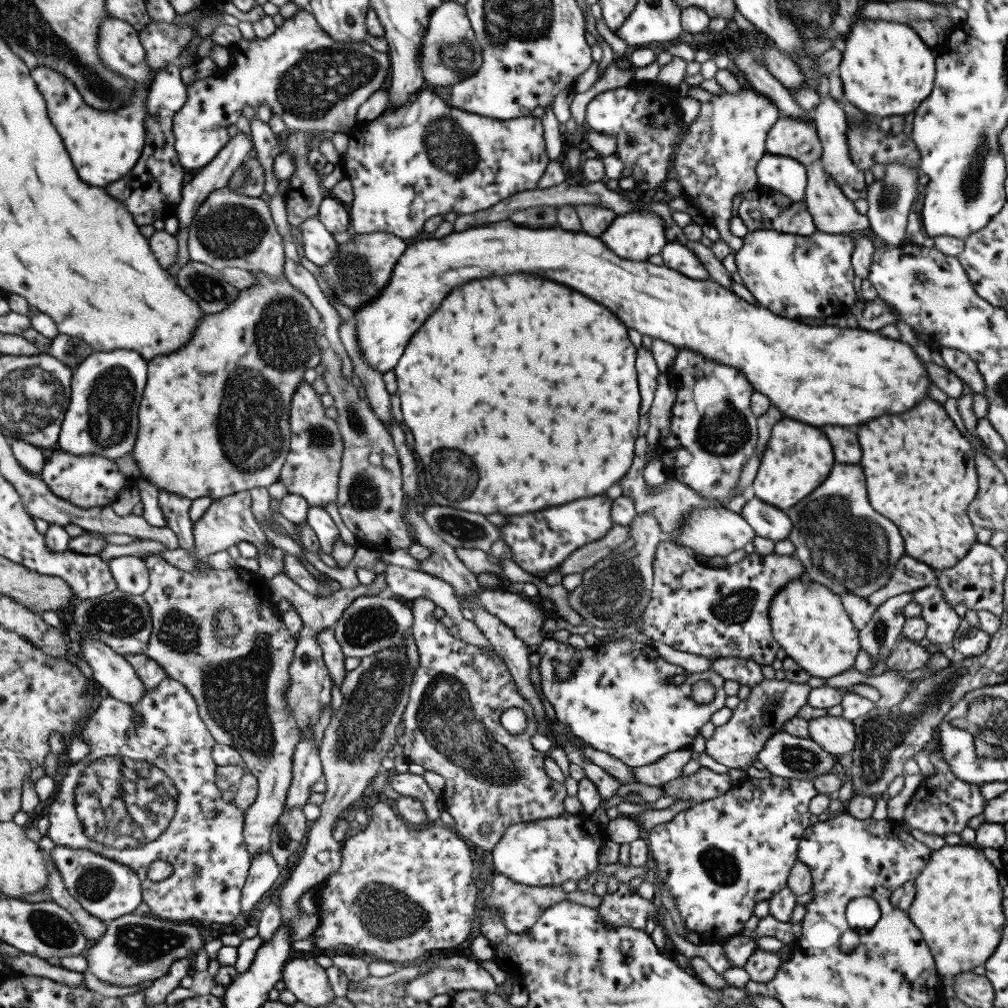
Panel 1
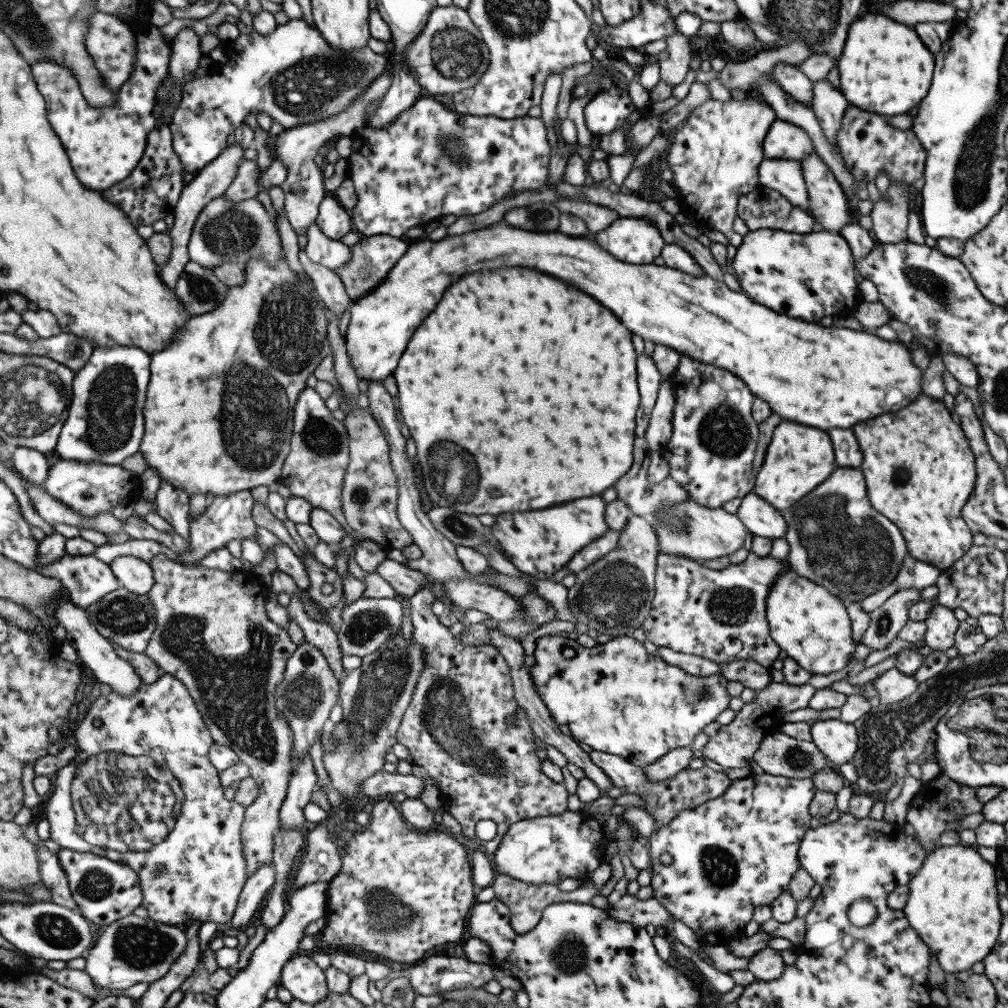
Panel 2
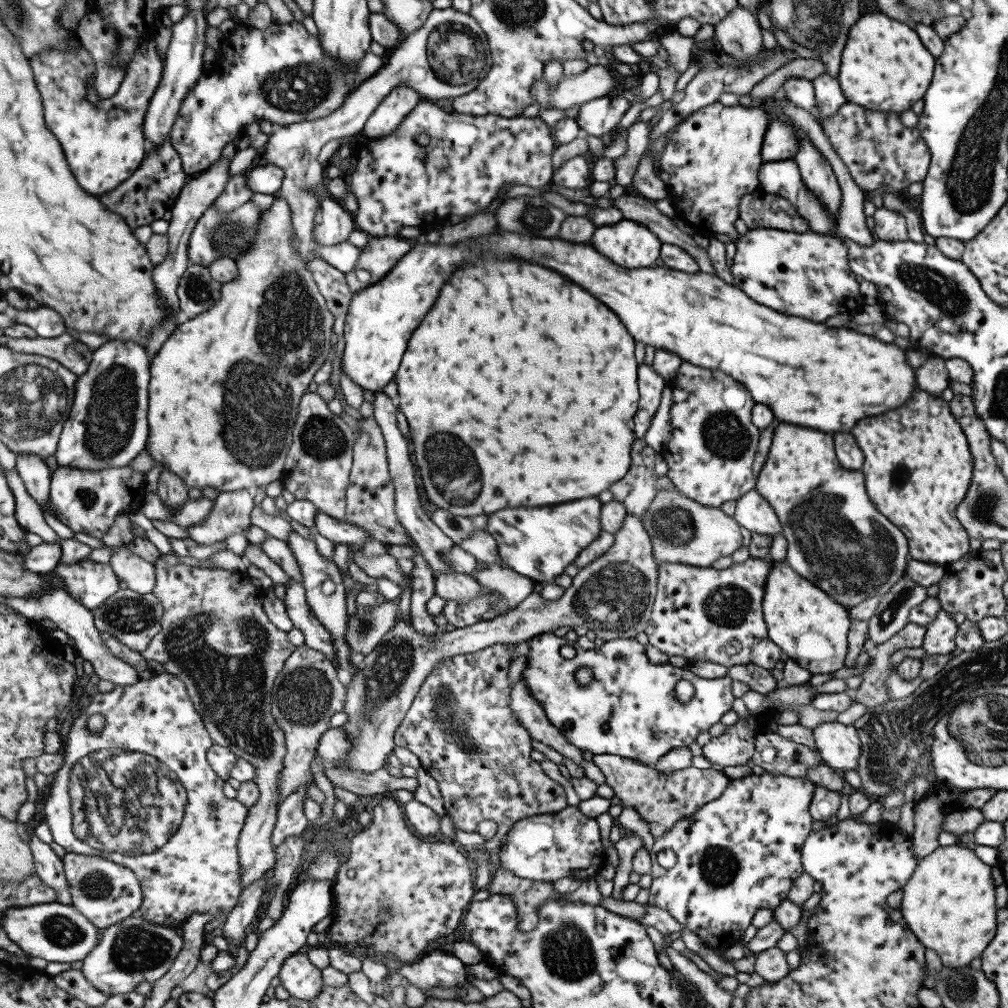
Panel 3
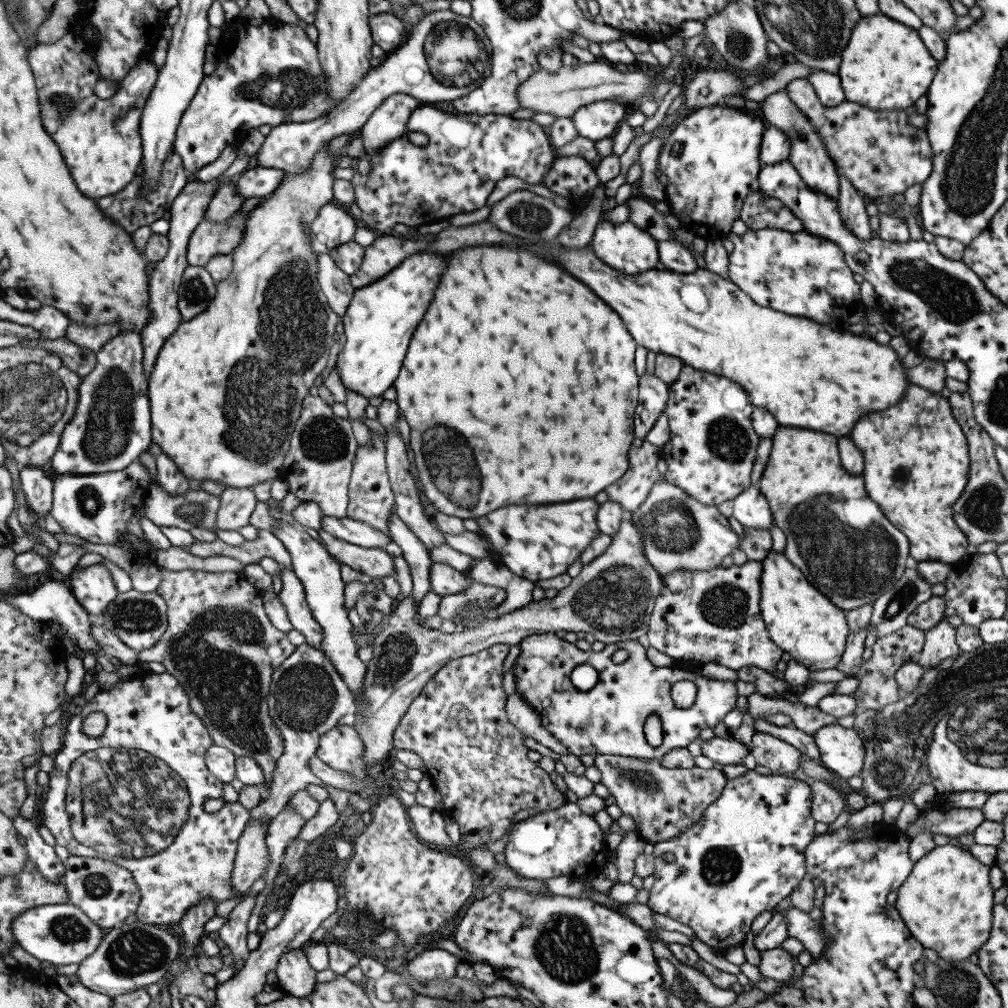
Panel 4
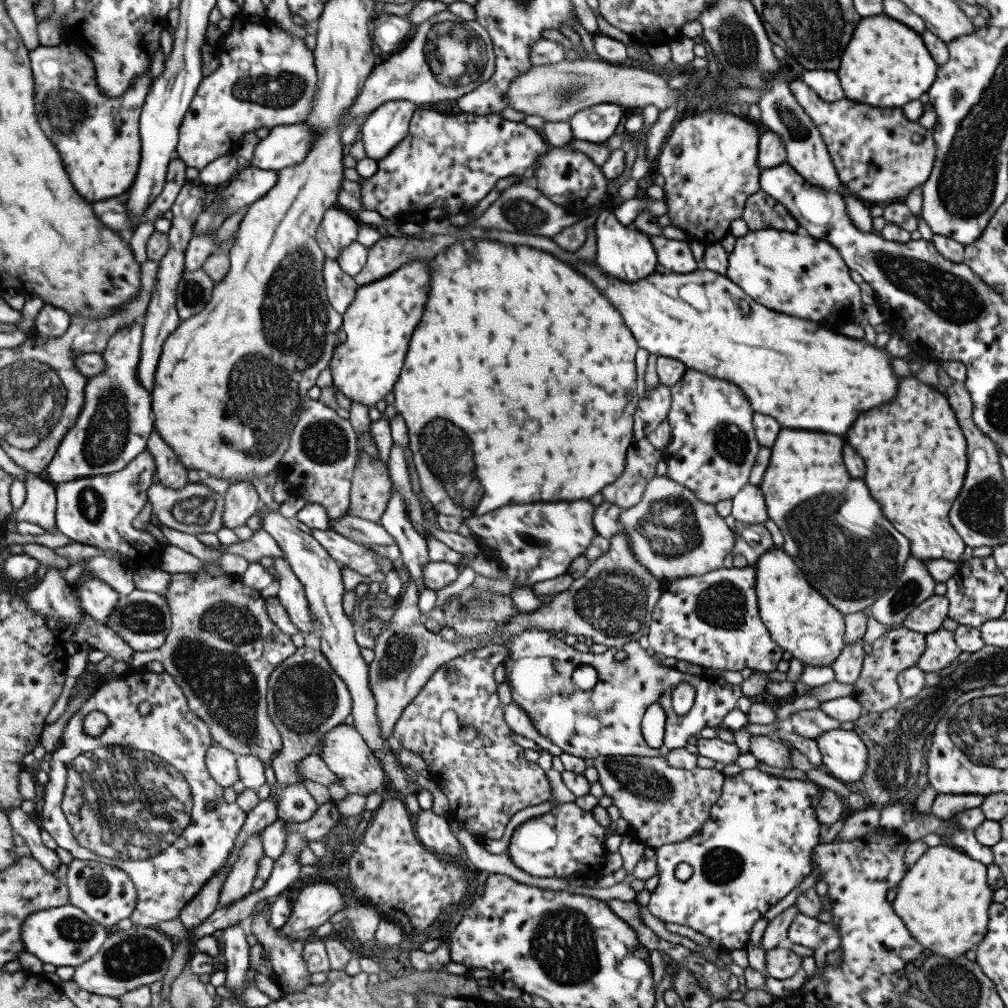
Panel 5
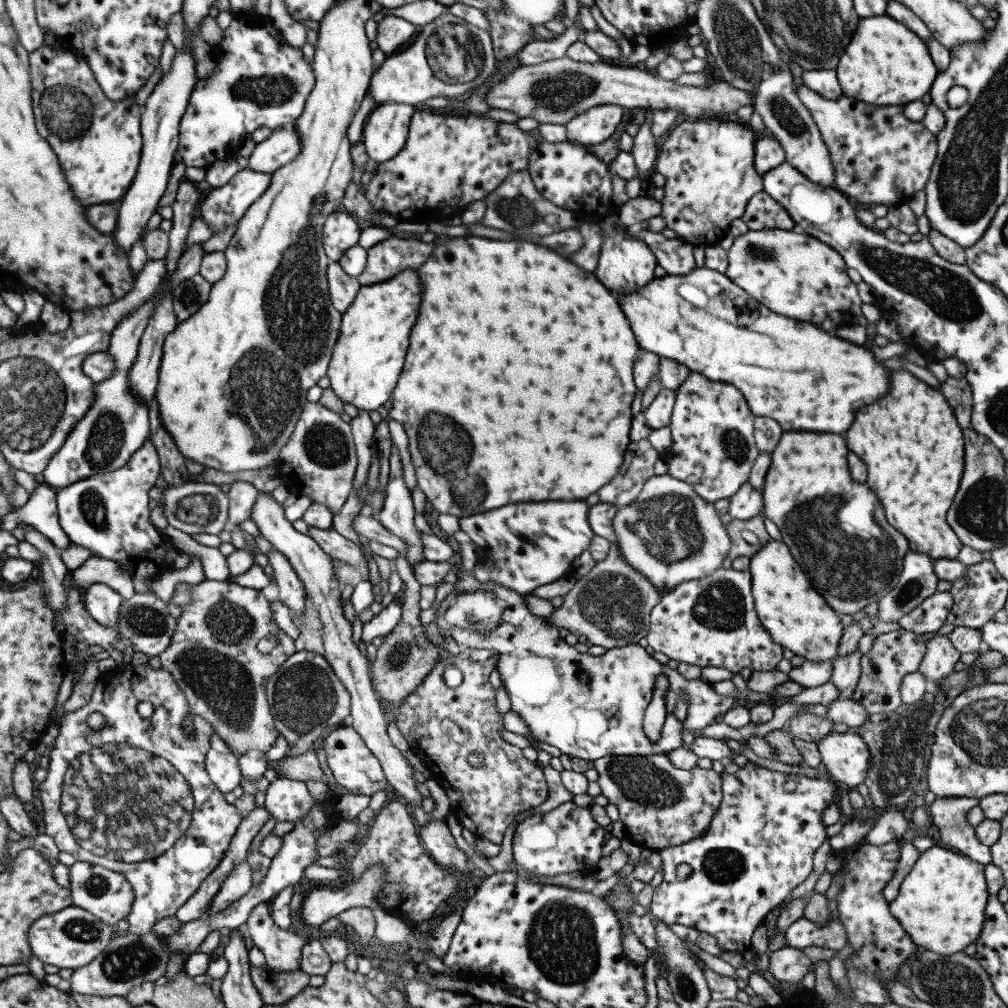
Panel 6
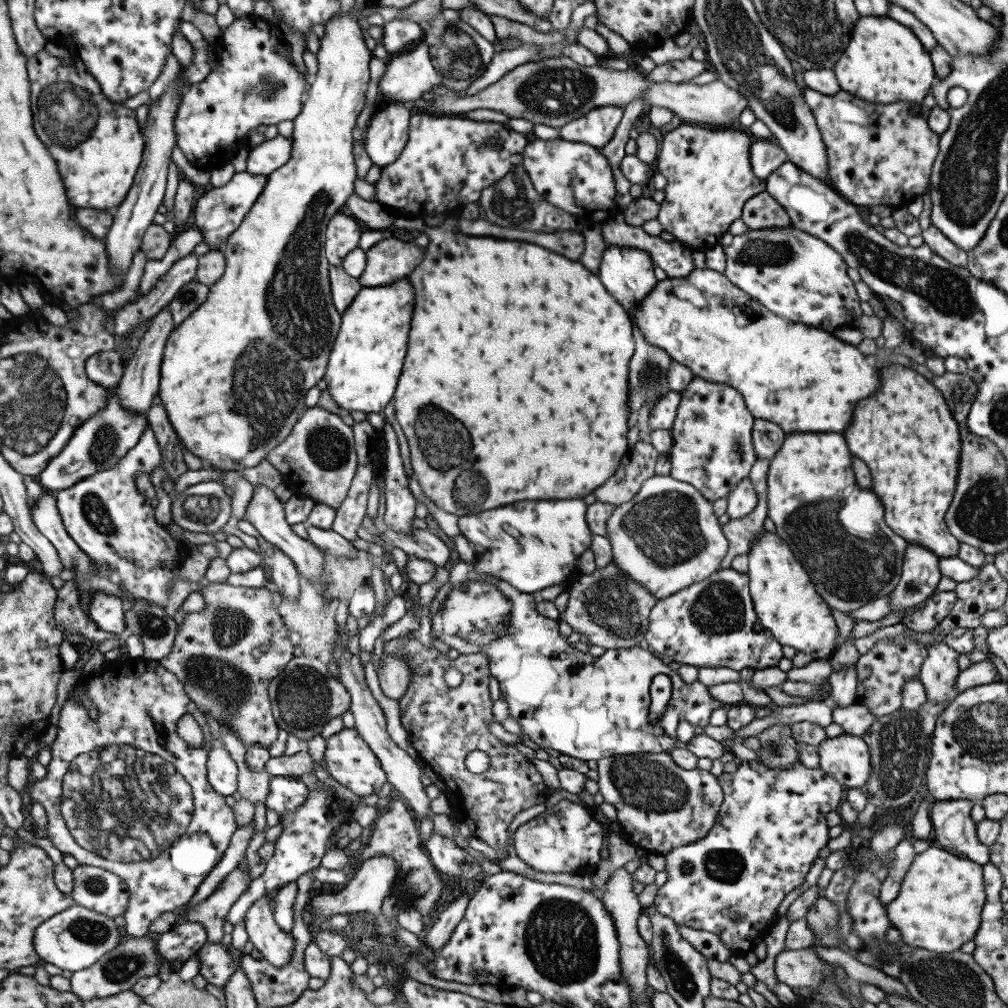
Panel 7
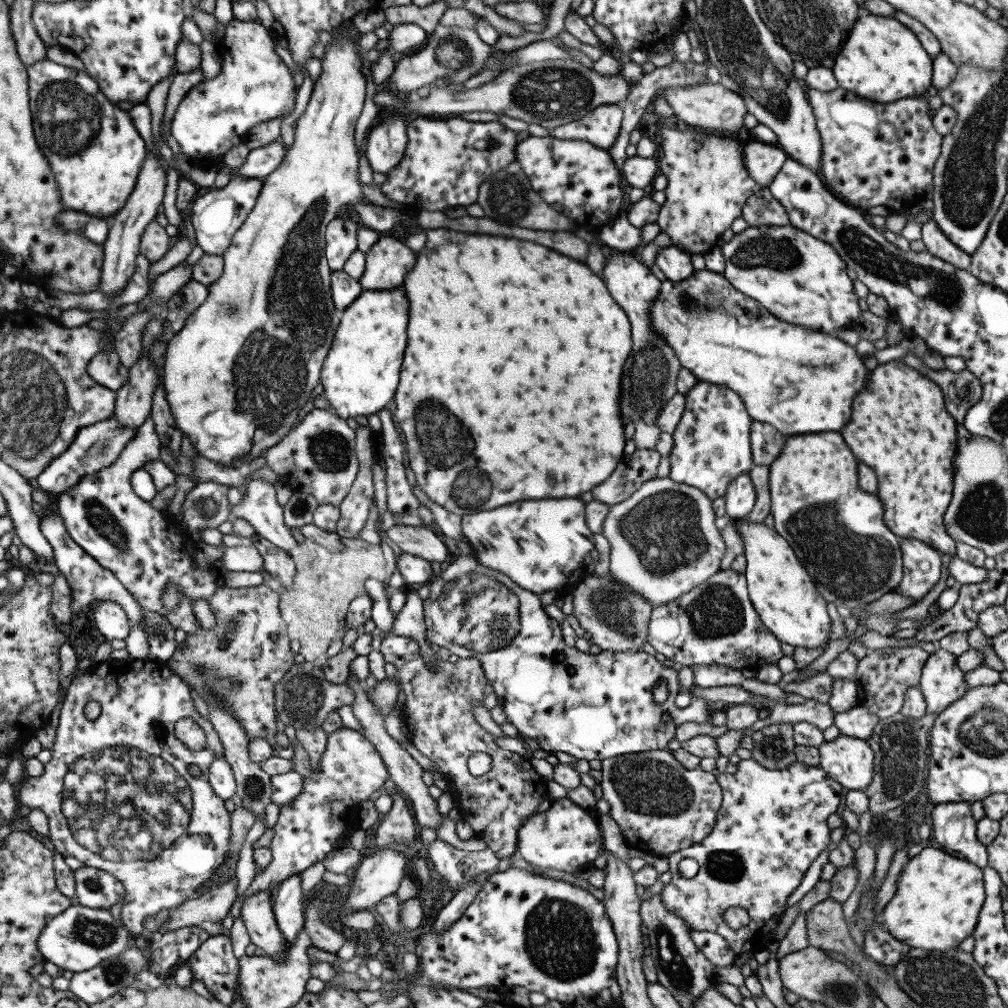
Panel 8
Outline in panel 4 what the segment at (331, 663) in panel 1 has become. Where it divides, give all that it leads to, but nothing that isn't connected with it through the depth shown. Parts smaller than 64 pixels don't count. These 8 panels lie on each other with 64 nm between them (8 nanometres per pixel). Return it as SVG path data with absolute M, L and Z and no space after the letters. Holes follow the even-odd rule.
M281 567L282 590L278 596L285 606L293 628L304 634L305 647L320 648L324 640L323 628L312 616L305 597L305 588L293 570Z

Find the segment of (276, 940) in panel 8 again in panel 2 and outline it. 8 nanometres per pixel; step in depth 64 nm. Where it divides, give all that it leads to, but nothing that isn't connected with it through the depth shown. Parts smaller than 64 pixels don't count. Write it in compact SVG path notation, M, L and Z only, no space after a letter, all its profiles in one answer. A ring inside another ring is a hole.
M298 953L281 970L281 985L289 990L294 999L316 1004L329 993L324 969L308 956Z

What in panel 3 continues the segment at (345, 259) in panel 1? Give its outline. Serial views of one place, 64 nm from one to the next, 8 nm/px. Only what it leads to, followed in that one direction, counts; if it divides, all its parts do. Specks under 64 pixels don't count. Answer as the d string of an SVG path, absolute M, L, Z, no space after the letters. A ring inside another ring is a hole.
M399 236L370 238L370 242L360 249L354 270L345 275L353 295L380 282L400 262L400 258L408 254L414 243Z

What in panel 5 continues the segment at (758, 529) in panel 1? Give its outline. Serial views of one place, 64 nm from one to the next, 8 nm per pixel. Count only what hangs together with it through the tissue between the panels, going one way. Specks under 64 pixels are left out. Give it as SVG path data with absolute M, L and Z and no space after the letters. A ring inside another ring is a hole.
M748 483L732 498L731 514L739 523L765 524L769 519L761 488Z

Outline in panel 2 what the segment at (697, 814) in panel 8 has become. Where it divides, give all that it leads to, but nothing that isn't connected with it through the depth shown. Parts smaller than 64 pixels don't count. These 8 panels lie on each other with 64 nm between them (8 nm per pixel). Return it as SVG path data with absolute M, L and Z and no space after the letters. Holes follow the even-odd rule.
M590 750L589 758L604 771L604 774L608 775L608 778L611 778L614 787L621 788L625 793L640 795L645 801L644 811L655 818L653 829L670 824L682 810L694 810L694 808L704 805L707 800L714 800L722 796L733 782L724 771L714 771L706 765L700 769L688 767L672 778L652 782L643 772L642 766L636 766L624 758L606 754L606 752L596 752L596 750Z

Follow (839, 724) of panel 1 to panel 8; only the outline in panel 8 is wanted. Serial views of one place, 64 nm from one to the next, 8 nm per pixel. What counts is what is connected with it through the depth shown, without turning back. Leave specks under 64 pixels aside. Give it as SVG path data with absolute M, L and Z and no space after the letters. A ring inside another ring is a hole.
M840 736L819 747L822 770L846 791L862 791L874 776L874 751L864 740Z

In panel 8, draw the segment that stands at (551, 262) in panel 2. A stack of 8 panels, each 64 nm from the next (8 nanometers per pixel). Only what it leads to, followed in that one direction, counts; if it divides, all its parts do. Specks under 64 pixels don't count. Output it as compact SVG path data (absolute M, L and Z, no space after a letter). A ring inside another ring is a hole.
M710 270L695 271L683 281L662 281L660 292L650 307L650 316L652 331L668 343L682 367L691 370L698 381L727 386L739 394L752 420L772 424L782 434L842 430L850 420L854 396L868 382L870 369L864 366L864 358L854 347L835 335L778 320L757 300L732 287L723 274ZM402 285L392 290L363 290L343 311L320 375L323 394L331 404L330 411L346 421L360 415L378 414L394 398L407 344L409 310L409 298Z

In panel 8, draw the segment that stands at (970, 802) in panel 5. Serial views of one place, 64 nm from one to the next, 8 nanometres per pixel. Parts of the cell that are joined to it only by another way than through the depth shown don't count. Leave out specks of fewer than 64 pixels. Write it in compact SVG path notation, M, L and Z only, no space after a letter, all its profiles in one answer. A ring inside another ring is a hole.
M945 802L930 808L927 819L933 830L932 844L954 854L961 859L968 859L982 870L988 865L988 853L985 844L977 837L977 823L971 814L969 802Z

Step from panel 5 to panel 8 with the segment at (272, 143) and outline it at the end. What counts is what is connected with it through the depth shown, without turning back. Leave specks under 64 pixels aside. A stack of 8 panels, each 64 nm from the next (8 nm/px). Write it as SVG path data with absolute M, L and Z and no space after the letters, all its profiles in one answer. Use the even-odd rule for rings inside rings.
M272 141L263 147L252 149L238 171L231 169L232 176L242 175L263 180L285 160L286 151L282 141Z

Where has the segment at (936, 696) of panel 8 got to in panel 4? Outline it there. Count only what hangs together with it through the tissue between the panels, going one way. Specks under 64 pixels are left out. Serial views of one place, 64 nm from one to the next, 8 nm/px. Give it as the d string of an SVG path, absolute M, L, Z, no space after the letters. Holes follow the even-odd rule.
M946 616L940 619L935 627L925 632L925 643L916 662L926 670L938 669L958 656L956 629L948 623Z

